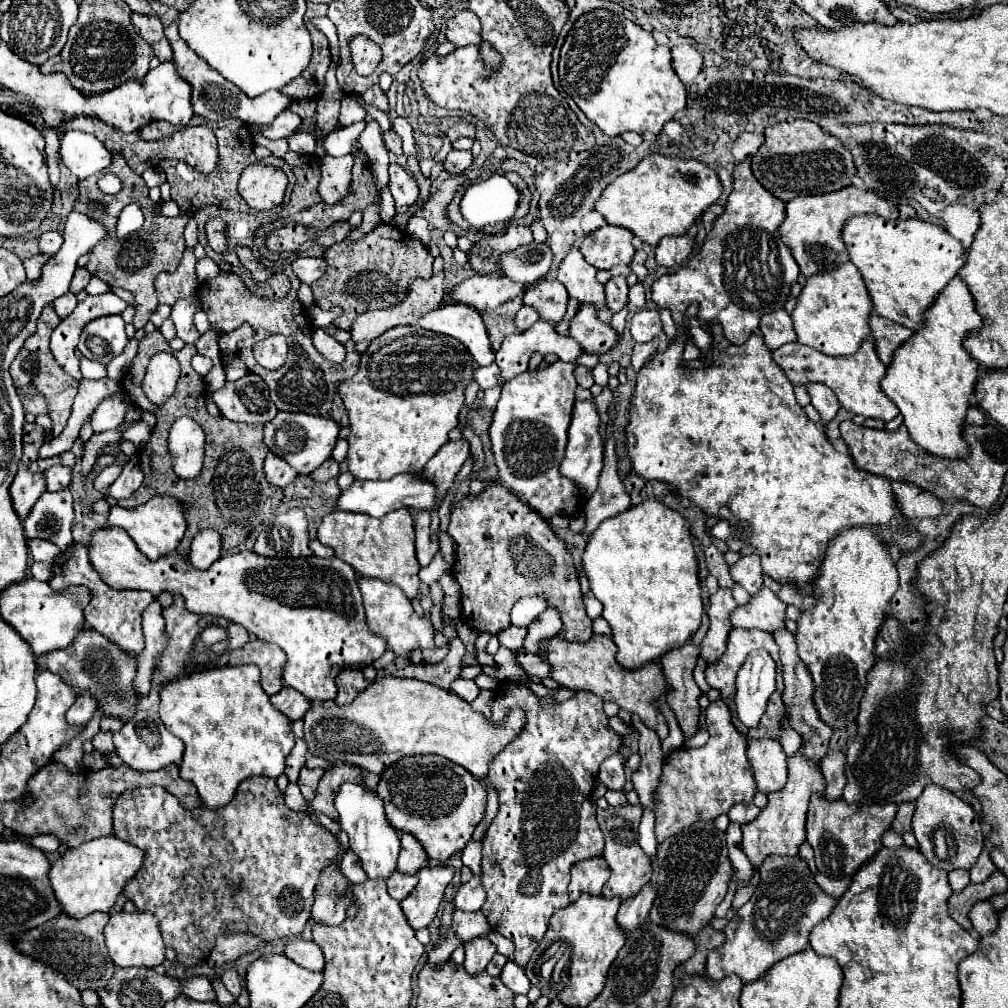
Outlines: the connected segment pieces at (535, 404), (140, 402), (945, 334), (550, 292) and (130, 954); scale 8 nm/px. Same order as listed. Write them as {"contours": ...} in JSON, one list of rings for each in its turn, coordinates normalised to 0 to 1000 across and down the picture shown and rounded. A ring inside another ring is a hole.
{"contours":[[[[551,358],[537,368],[521,368],[503,378],[485,422],[487,447],[495,465],[495,479],[507,485],[539,515],[549,511],[568,513],[580,501],[572,479],[559,473],[555,461],[561,451],[563,426],[570,400],[568,360]]],[[[152,328],[144,332],[142,338],[138,338],[138,348],[126,366],[124,374],[120,376],[122,388],[128,392],[130,400],[138,404],[140,408],[152,410],[156,414],[156,422],[152,424],[150,436],[136,445],[136,455],[140,461],[140,467],[144,471],[140,483],[128,493],[120,495],[120,503],[136,503],[138,499],[154,493],[154,491],[168,491],[184,499],[184,515],[186,515],[186,527],[184,535],[176,543],[178,551],[188,549],[189,535],[199,525],[213,525],[221,531],[221,545],[231,545],[239,541],[245,531],[261,519],[265,511],[269,511],[277,499],[281,497],[281,487],[277,483],[269,483],[265,475],[261,475],[261,455],[265,451],[265,443],[261,443],[261,422],[245,422],[245,420],[233,420],[221,414],[209,414],[203,406],[203,380],[201,374],[193,370],[189,364],[189,354],[195,350],[193,342],[184,342],[178,350],[174,350],[180,372],[174,384],[174,390],[162,400],[152,402],[140,386],[140,376],[144,372],[148,356],[154,352],[154,348],[168,348],[164,346],[168,340],[158,332],[158,328]],[[178,414],[189,414],[199,422],[203,428],[203,453],[201,453],[201,465],[193,475],[180,475],[172,467],[172,453],[168,447],[168,426],[174,416]]],[[[947,273],[916,311],[916,324],[912,328],[908,328],[892,344],[892,348],[888,346],[886,358],[880,362],[880,370],[872,380],[874,388],[890,402],[892,410],[896,412],[896,422],[902,426],[904,436],[918,447],[932,451],[932,453],[949,455],[949,453],[959,453],[959,449],[961,449],[961,443],[953,434],[953,424],[957,420],[961,392],[967,388],[967,378],[969,378],[971,368],[969,368],[969,364],[965,364],[965,354],[955,344],[955,332],[959,332],[959,328],[965,328],[967,324],[971,324],[971,318],[973,318],[973,314],[967,309],[967,301],[965,301],[959,281],[951,273]]],[[[535,277],[519,293],[519,299],[531,305],[535,314],[547,322],[555,322],[561,314],[563,297],[563,289],[559,289],[559,283],[553,277]]],[[[144,904],[110,906],[110,912],[104,920],[104,936],[116,959],[154,959],[164,953],[164,936],[158,924],[158,914],[154,908]]]]}

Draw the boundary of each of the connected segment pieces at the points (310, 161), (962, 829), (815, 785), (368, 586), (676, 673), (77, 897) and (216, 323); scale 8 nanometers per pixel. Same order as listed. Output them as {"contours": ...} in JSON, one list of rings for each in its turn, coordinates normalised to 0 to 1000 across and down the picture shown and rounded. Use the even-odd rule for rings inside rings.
{"contours":[[[[287,150],[283,154],[283,158],[294,174],[289,199],[279,209],[281,215],[287,215],[287,213],[297,211],[297,209],[318,199],[316,193],[314,193],[316,160],[314,160],[313,154],[297,154],[297,152],[291,152],[291,150]]],[[[920,779],[912,789],[912,793],[908,795],[906,824],[910,830],[912,842],[920,850],[920,854],[928,860],[936,860],[938,864],[943,864],[949,860],[963,862],[977,840],[973,813],[967,807],[967,803],[932,779]]],[[[791,745],[787,751],[781,753],[781,761],[783,771],[779,781],[769,787],[763,787],[761,799],[755,803],[755,807],[745,816],[735,820],[737,844],[749,862],[753,862],[753,856],[765,846],[781,846],[785,850],[793,846],[793,838],[799,834],[799,809],[803,801],[803,791],[807,785],[816,787],[818,783],[814,761],[807,753],[801,753],[795,745]]],[[[356,572],[354,580],[356,580],[358,590],[360,590],[364,620],[368,626],[384,632],[386,644],[390,644],[398,652],[406,652],[406,646],[412,642],[416,642],[416,644],[432,642],[428,614],[416,612],[408,600],[408,596],[404,594],[404,590],[394,580],[384,580],[376,574],[362,574],[362,572]]],[[[693,551],[691,555],[693,559],[693,582],[697,586],[695,594],[697,594],[697,614],[695,614],[695,620],[693,624],[672,644],[666,644],[662,650],[656,652],[656,664],[658,664],[658,670],[660,670],[660,676],[664,680],[664,686],[662,686],[662,697],[664,701],[670,705],[672,709],[672,715],[678,723],[678,729],[686,731],[688,727],[691,727],[691,715],[693,715],[693,699],[691,699],[691,693],[695,689],[695,684],[691,682],[689,674],[688,674],[688,664],[689,664],[689,658],[691,658],[691,652],[693,652],[693,644],[695,644],[695,634],[699,632],[701,628],[701,622],[703,622],[703,612],[701,612],[701,604],[703,604],[703,588],[701,588],[701,580],[699,580],[699,574],[703,570],[701,566],[701,559],[699,559],[699,553]]],[[[112,828],[68,842],[51,860],[51,878],[64,908],[74,908],[78,912],[94,904],[110,904],[116,890],[122,886],[122,880],[134,872],[136,864],[142,860],[142,850],[144,846],[138,840]]],[[[285,263],[281,267],[285,271],[285,275],[289,277],[289,287],[281,297],[263,297],[263,295],[255,295],[253,291],[249,291],[243,281],[239,279],[239,275],[235,271],[227,271],[227,269],[219,269],[213,277],[203,279],[197,287],[197,299],[199,299],[199,307],[205,311],[207,320],[211,326],[215,326],[217,332],[227,330],[231,326],[235,326],[239,320],[249,320],[253,326],[253,334],[239,338],[237,340],[237,356],[247,364],[247,368],[255,370],[261,374],[261,378],[267,384],[269,390],[269,398],[275,402],[277,408],[297,408],[297,410],[307,410],[307,412],[314,412],[314,414],[322,414],[322,416],[330,416],[336,424],[344,424],[344,408],[338,400],[338,394],[334,390],[334,384],[338,378],[350,374],[356,366],[356,352],[350,348],[344,350],[340,360],[328,360],[324,358],[309,340],[309,318],[303,311],[303,307],[297,303],[295,299],[295,287],[297,287],[297,277],[291,273],[289,265]],[[279,330],[285,336],[287,342],[287,352],[285,358],[279,366],[275,368],[265,368],[261,364],[257,364],[251,356],[251,348],[249,344],[257,338],[263,336],[265,332],[273,332]]]]}

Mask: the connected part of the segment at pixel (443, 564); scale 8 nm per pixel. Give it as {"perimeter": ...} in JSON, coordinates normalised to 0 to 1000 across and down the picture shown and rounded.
{"perimeter":[[[436,546],[425,562],[418,563],[415,571],[418,577],[426,581],[428,578],[435,576],[439,569],[442,569],[444,563],[445,560],[440,556],[439,551]]]}

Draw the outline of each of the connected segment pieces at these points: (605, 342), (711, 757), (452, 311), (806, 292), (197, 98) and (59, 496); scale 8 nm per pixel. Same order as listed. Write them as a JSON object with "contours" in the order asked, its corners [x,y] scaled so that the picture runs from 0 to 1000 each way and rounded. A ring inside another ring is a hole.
{"contours":[[[[574,305],[572,313],[564,318],[564,332],[570,336],[582,350],[602,350],[606,344],[612,342],[612,330],[606,326],[606,322],[594,320],[590,316],[588,305]]],[[[709,693],[699,703],[701,709],[701,723],[703,723],[703,735],[693,743],[670,743],[658,753],[658,767],[654,771],[654,781],[650,785],[650,828],[652,834],[658,836],[662,830],[672,828],[680,820],[686,820],[691,814],[707,814],[715,807],[723,807],[727,797],[745,797],[751,779],[747,773],[745,759],[741,755],[741,733],[733,729],[731,721],[725,715],[725,705],[717,697],[717,693]]],[[[434,305],[416,322],[424,328],[453,336],[473,362],[487,362],[491,356],[479,314],[475,309],[467,309],[467,305]]],[[[834,261],[824,269],[809,271],[799,277],[795,291],[791,295],[791,303],[785,311],[787,326],[791,330],[791,338],[803,342],[818,352],[844,352],[852,346],[852,340],[864,332],[862,326],[864,313],[864,297],[858,287],[858,281],[846,261]]],[[[203,63],[203,78],[186,78],[186,82],[189,84],[191,112],[199,114],[203,118],[209,118],[209,120],[239,118],[245,124],[265,124],[289,102],[289,98],[285,94],[281,94],[279,90],[265,90],[255,96],[245,96],[241,90],[237,90],[237,86],[233,86],[221,74],[213,72],[205,63]]],[[[45,487],[41,495],[31,505],[29,513],[23,517],[27,535],[51,535],[59,541],[59,545],[66,545],[72,539],[70,533],[72,519],[72,493],[70,489]]]]}

